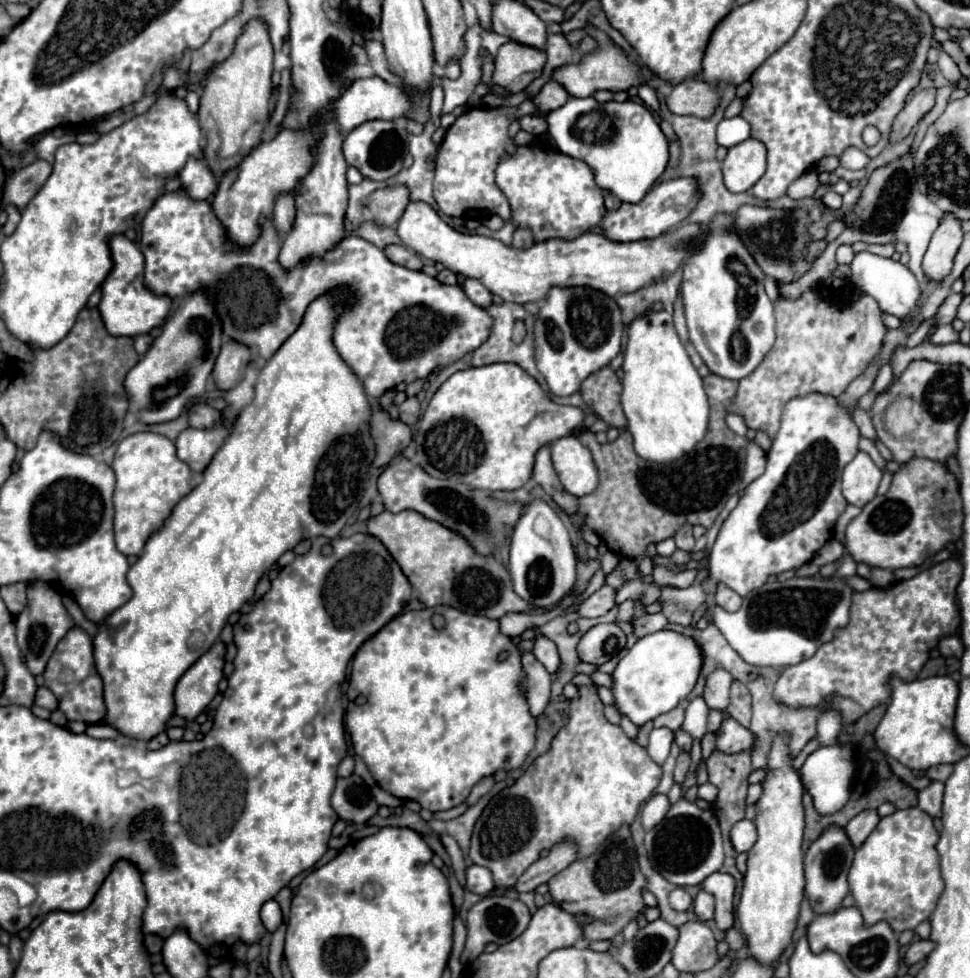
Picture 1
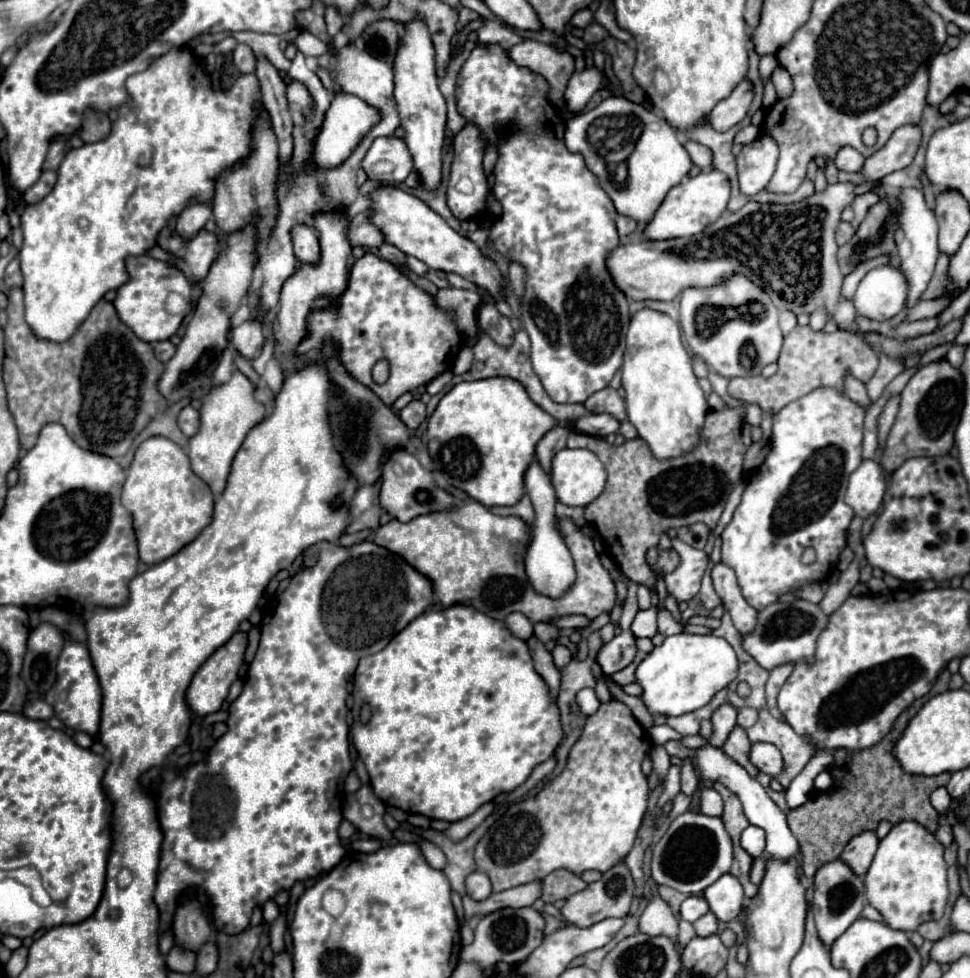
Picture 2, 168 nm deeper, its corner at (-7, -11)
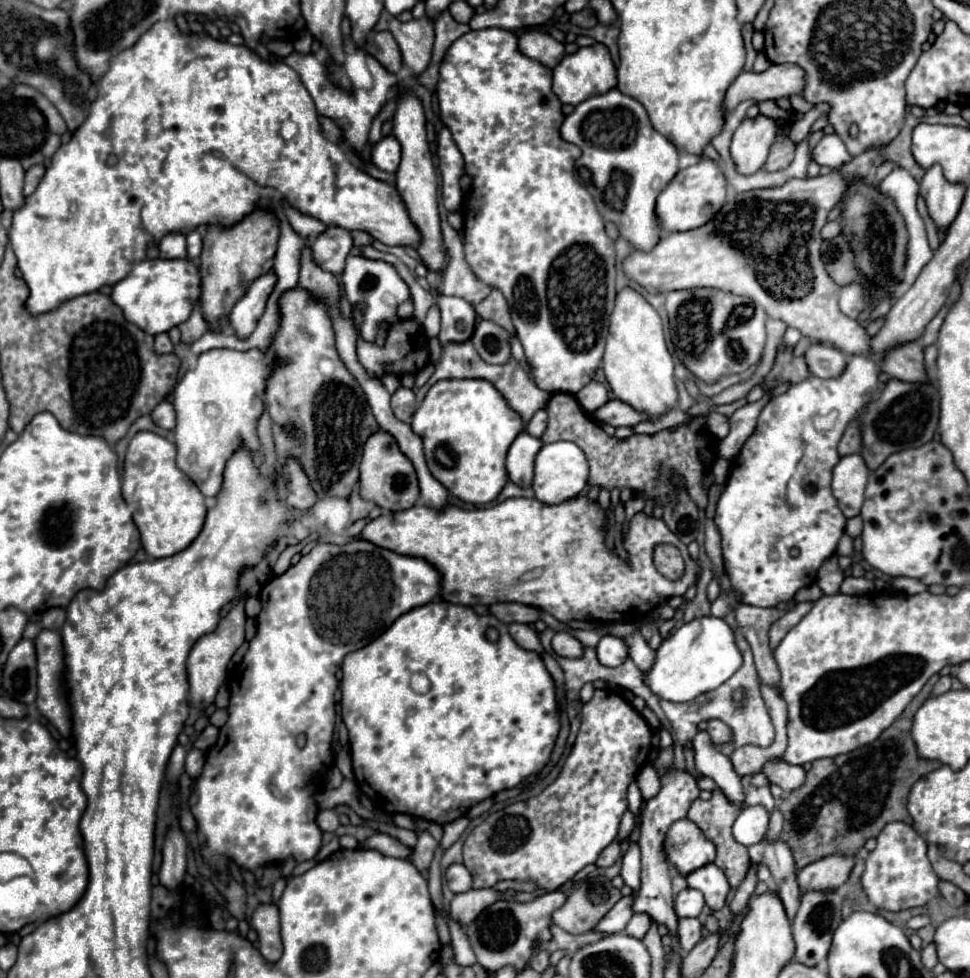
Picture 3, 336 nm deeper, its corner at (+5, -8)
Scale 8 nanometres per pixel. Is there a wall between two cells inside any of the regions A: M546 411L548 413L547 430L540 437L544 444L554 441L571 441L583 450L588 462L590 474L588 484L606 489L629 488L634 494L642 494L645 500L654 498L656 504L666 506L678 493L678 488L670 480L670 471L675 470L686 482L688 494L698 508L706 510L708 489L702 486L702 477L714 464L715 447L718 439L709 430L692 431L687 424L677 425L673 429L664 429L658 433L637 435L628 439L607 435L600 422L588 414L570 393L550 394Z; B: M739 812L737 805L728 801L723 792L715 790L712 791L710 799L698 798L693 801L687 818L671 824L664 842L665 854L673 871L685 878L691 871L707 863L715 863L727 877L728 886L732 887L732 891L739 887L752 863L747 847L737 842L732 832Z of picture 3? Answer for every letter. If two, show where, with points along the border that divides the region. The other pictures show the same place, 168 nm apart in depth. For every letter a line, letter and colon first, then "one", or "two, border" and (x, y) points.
A: one
B: two, border (687, 818), (714, 845), (714, 862)

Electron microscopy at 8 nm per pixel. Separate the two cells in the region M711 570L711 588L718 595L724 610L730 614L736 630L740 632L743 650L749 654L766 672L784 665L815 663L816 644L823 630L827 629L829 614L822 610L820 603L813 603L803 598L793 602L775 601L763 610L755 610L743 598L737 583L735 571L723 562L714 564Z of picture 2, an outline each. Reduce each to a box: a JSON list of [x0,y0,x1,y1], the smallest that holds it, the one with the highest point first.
[[711,562,758,635],[741,598,829,672]]

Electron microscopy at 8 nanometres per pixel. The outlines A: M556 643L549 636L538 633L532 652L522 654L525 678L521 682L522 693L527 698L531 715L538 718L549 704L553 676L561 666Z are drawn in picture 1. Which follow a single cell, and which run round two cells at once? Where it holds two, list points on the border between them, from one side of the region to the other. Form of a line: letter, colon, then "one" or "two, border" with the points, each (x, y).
A: two, border (532, 652), (535, 658), (552, 676)

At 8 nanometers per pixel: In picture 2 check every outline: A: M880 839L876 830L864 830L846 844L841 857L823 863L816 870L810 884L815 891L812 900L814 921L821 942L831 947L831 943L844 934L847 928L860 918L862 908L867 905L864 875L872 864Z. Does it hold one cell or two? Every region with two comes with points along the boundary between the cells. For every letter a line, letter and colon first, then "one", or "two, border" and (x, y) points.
A: two, border (840, 858), (852, 869), (863, 877)

